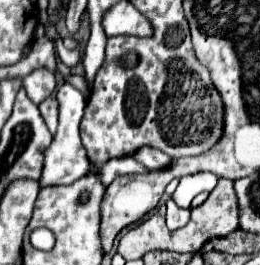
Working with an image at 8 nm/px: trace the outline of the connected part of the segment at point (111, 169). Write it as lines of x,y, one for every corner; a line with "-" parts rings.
114,158
110,162
106,162
106,166
102,166
102,170
98,170
98,176
102,178
102,184
108,186
116,176
120,174
142,174
148,172
142,164
134,162
132,158

